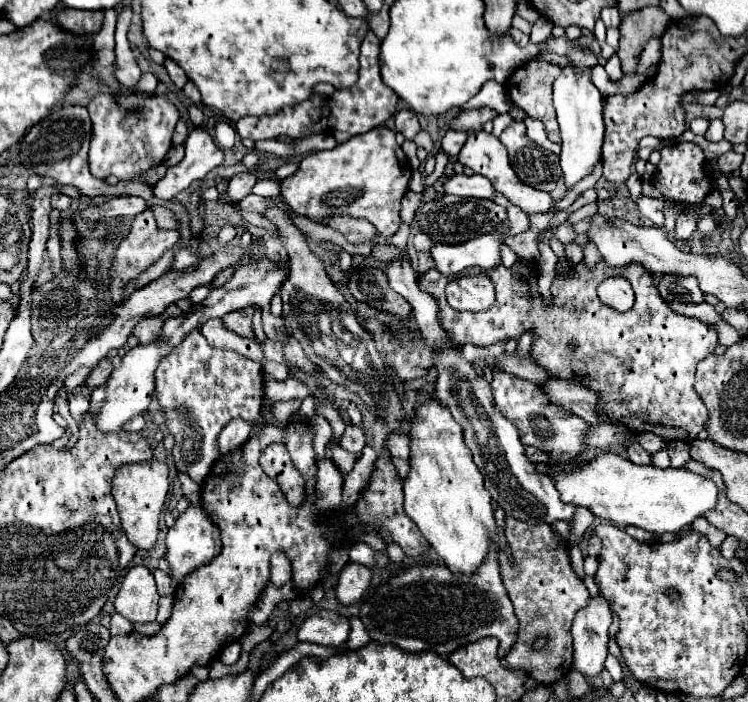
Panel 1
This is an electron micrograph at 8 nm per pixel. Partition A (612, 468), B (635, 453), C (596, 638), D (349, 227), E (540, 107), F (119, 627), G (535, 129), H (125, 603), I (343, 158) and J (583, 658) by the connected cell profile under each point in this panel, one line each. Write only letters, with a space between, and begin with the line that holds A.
A
B
C J
D
E
F
G
H
I

